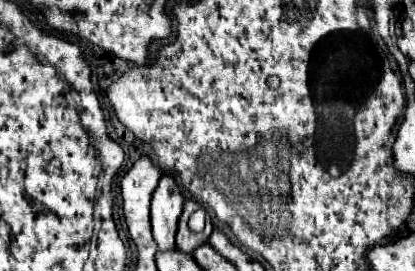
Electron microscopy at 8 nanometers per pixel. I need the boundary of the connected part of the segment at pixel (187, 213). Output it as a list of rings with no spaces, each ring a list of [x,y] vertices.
[[[187,201],[187,203],[185,203],[185,209],[183,209],[181,217],[179,217],[177,249],[179,249],[181,253],[185,253],[185,255],[193,255],[193,251],[195,251],[197,247],[205,245],[205,243],[209,241],[209,235],[211,235],[211,231],[213,231],[213,225],[211,225],[211,219],[209,219],[209,217],[207,217],[205,229],[203,229],[203,233],[201,233],[201,235],[193,235],[193,233],[189,231],[189,227],[187,227],[187,221],[189,221],[189,217],[191,217],[191,213],[193,213],[193,211],[197,211],[197,209],[199,209],[199,205],[197,205],[195,201]]]

